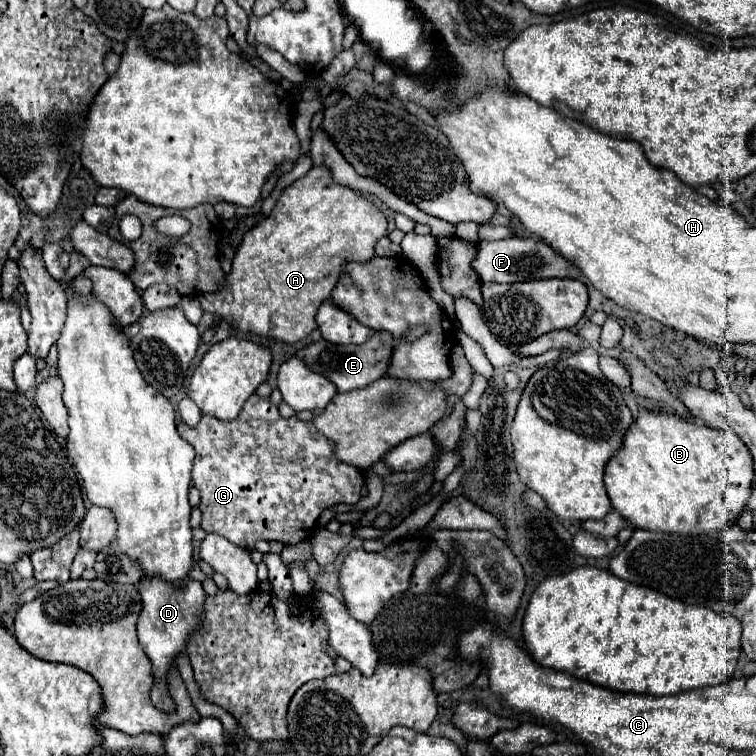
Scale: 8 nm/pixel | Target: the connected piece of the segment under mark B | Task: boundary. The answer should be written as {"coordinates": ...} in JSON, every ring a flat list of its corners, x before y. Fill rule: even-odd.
{"coordinates":[[641,411,637,421,629,427,623,449,605,467,605,487,615,511,621,513,633,527,679,533,687,537,695,535,723,535,723,531,737,523,741,511,747,505,755,483,753,457,745,443,733,431,701,427,693,421,685,421,677,415,663,415,653,411]]}

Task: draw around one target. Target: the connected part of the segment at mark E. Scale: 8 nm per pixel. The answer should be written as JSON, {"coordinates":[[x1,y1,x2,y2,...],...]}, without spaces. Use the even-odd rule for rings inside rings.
{"coordinates":[[377,331,373,337,369,337,369,341,361,343,361,345,333,345,333,343,321,339,317,343,311,343,311,345,299,349,297,357,303,359,305,365,309,365,309,369,313,369,313,371,321,373,323,377,327,377,329,381,333,381,337,391,353,391,353,389,363,389,363,387,371,385,373,381,377,381,379,377,387,375,393,347,395,347,393,335,389,331]]}

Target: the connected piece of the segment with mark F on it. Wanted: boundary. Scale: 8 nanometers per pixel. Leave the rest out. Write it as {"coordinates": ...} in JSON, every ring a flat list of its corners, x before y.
{"coordinates":[[509,237,499,241,481,241,477,257,473,261,473,269,479,273,483,283,519,283,519,281,533,281,533,279,547,279,547,277,569,277,571,267,575,263,565,259,545,241,523,239,523,237]]}

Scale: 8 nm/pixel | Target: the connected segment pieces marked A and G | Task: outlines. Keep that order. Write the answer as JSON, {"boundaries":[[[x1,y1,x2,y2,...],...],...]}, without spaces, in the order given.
{"boundaries":[[[323,165,311,167,303,177,283,189,273,213,259,221,239,245,233,257,233,269,219,293,205,295,203,309,221,315,237,331,267,335,285,343,303,341,315,327,315,313,323,301,331,297,345,263,365,263,375,255,375,243,387,235,387,217,365,199,359,191,333,181,331,171]],[[253,393,241,409,239,417,233,421,221,421,211,415,203,415,195,427,179,423,177,431,195,449,191,479,201,493,201,527,207,533,221,533,233,545,247,551,255,551,257,541,279,541,283,545,297,545,311,537,323,509,339,503,355,505,359,501,363,489,363,471,339,461,335,457,335,443,323,433,317,433,313,423,305,423,297,417,283,419,277,405,273,405,269,397,259,397]]]}

